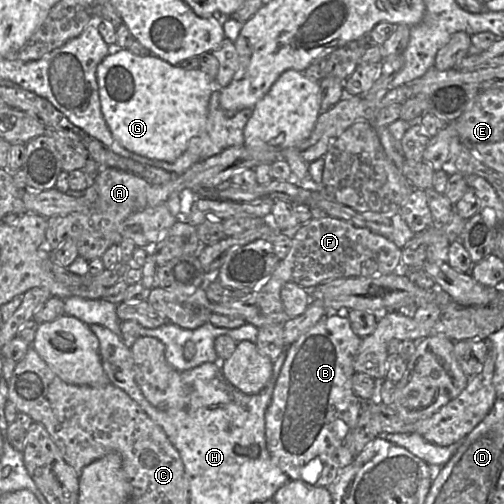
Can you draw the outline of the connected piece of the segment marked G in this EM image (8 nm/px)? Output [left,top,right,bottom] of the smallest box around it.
[97,49,215,163]

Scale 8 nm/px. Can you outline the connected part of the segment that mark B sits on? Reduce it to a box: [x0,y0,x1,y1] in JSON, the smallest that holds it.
[265,312,368,487]

